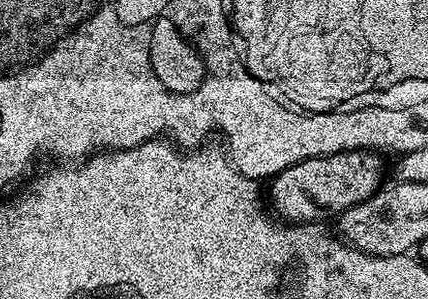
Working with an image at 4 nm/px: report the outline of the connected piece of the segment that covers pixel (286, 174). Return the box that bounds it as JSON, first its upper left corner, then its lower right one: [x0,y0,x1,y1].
[266,151,386,223]

